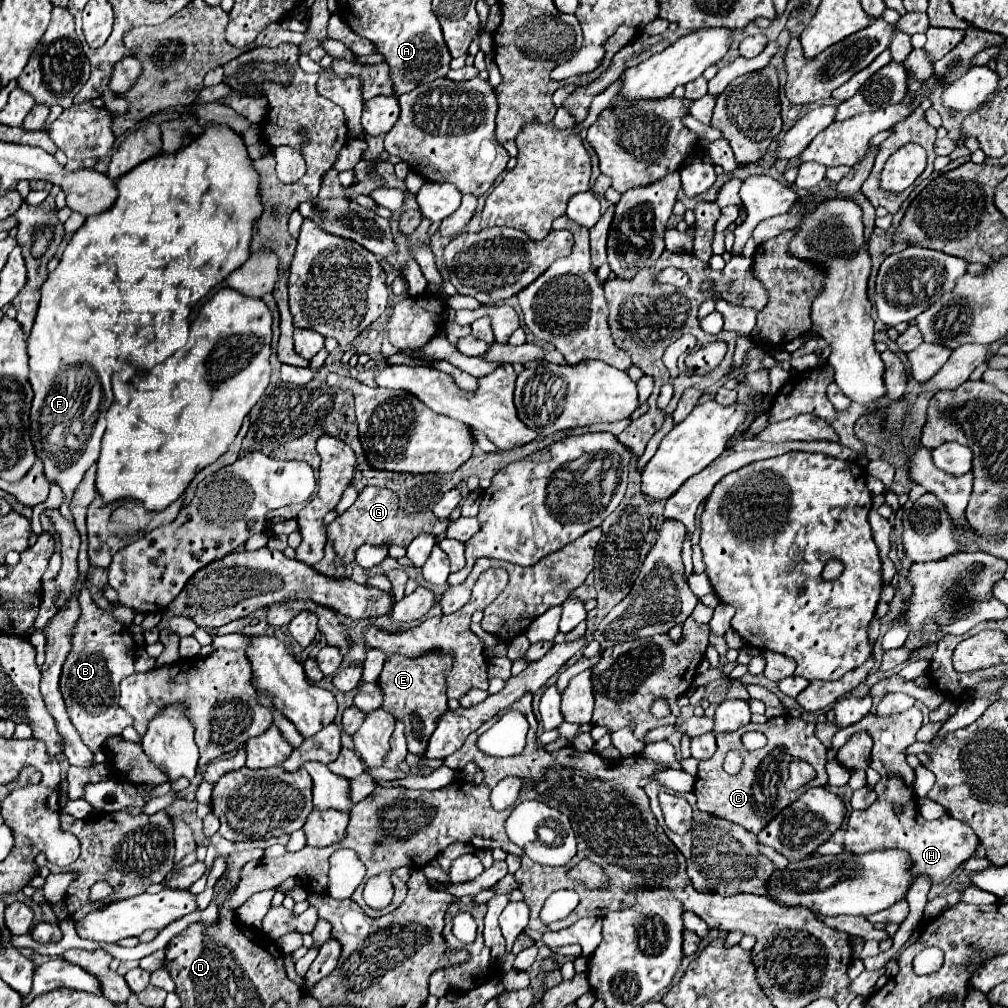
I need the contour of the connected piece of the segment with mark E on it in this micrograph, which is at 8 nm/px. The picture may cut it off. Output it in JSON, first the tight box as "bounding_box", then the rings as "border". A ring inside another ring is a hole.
{"bounding_box":[379,650,455,754],"border":[[[431,650],[417,658],[389,656],[385,660],[383,672],[379,676],[379,686],[383,690],[383,710],[391,712],[405,726],[407,748],[411,754],[423,754],[433,734],[441,714],[447,712],[447,674],[455,664],[455,656],[443,654],[441,650]]]}

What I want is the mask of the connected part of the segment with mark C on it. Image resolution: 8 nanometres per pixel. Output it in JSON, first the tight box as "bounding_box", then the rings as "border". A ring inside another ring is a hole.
{"bounding_box":[695,716,827,834],"border":[[[779,716],[771,718],[765,724],[753,724],[749,722],[747,726],[741,726],[739,730],[733,732],[721,732],[717,734],[717,752],[713,758],[699,760],[699,772],[697,772],[697,782],[695,782],[695,796],[697,796],[697,808],[701,812],[711,812],[719,818],[727,818],[751,834],[757,834],[779,810],[787,808],[799,794],[803,794],[805,788],[799,790],[787,790],[787,774],[789,774],[789,764],[793,760],[803,760],[809,762],[815,768],[815,786],[825,786],[827,784],[827,774],[825,774],[825,764],[827,764],[827,748],[821,744],[821,740],[815,736],[815,724],[813,722],[803,722],[793,716]],[[747,730],[761,730],[767,736],[767,746],[755,752],[747,752],[741,744],[741,734]],[[729,750],[735,750],[743,758],[741,772],[731,776],[723,770],[723,760]]]}

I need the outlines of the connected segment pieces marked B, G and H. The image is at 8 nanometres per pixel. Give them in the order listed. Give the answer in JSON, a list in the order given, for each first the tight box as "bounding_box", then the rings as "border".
[{"bounding_box":[61,588,137,752],"border":[[[83,588],[79,594],[79,606],[81,616],[73,634],[73,648],[61,672],[61,692],[75,730],[89,750],[97,752],[105,738],[121,734],[125,726],[131,726],[131,716],[119,708],[117,700],[121,680],[133,674],[137,646],[121,622],[97,608],[87,588]]]},{"bounding_box":[327,486,449,562],"border":[[[367,486],[367,488],[361,490],[361,494],[355,500],[355,504],[327,526],[327,534],[329,534],[329,540],[333,542],[335,554],[343,562],[353,562],[355,560],[355,550],[359,546],[363,546],[363,544],[373,544],[373,546],[397,544],[397,546],[407,548],[411,544],[411,540],[415,536],[419,536],[419,534],[433,534],[433,536],[437,536],[437,534],[445,532],[447,522],[449,520],[435,518],[435,514],[429,508],[425,512],[407,514],[399,506],[397,492],[393,492],[389,488]]]},{"bounding_box":[813,708,979,884],"border":[[[911,708],[903,714],[895,714],[891,718],[879,718],[877,714],[867,714],[859,722],[839,730],[833,736],[833,750],[839,750],[853,732],[867,730],[873,740],[873,754],[871,754],[871,766],[885,776],[881,780],[881,786],[875,786],[877,790],[877,800],[869,810],[853,810],[849,820],[833,832],[833,836],[823,842],[813,856],[817,854],[841,854],[841,852],[851,852],[851,854],[865,854],[865,852],[875,852],[875,850],[887,850],[887,848],[899,848],[905,850],[911,858],[911,876],[913,880],[925,876],[931,880],[931,884],[939,884],[947,880],[963,860],[967,860],[979,840],[973,834],[971,828],[967,828],[963,822],[951,818],[951,816],[941,816],[939,820],[927,822],[917,808],[917,794],[915,794],[915,770],[907,764],[907,754],[905,750],[917,740],[915,734],[921,728],[921,712],[917,708]]]}]

